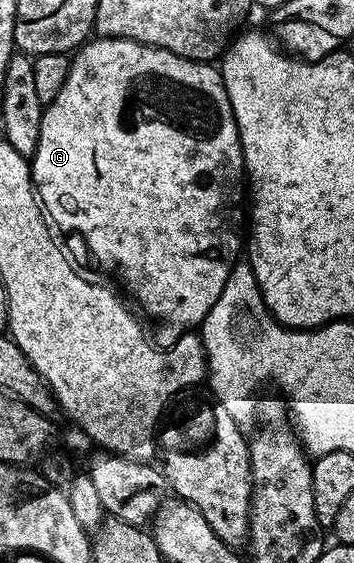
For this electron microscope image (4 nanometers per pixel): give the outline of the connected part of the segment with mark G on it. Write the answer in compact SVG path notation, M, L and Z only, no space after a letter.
M108 36L102 38L88 39L87 43L82 48L74 53L71 60L71 69L69 70L69 78L65 78L65 86L61 86L61 94L57 94L57 98L53 98L51 104L46 105L43 110L43 117L41 118L41 138L37 142L37 150L35 151L33 159L30 161L31 166L31 183L37 186L37 199L46 215L49 217L50 223L56 229L60 228L63 232L76 232L77 235L83 236L83 240L87 243L89 251L95 255L95 260L103 268L108 268L111 272L116 272L121 279L127 283L126 295L132 301L136 300L149 315L155 320L160 320L163 325L159 328L158 343L163 346L170 346L184 335L188 330L194 326L202 325L203 320L209 314L209 310L213 306L213 302L217 302L217 298L221 294L221 290L225 286L225 282L229 278L231 268L236 264L241 256L241 240L239 244L239 231L244 231L245 228L245 212L238 208L238 204L245 200L245 169L243 166L243 147L239 141L239 127L235 121L233 114L233 106L229 102L229 94L223 85L223 78L220 69L214 63L204 62L201 60L190 60L184 56L173 54L164 48L154 48L148 44L141 42L133 42L132 40L122 40L121 38L109 38Z

